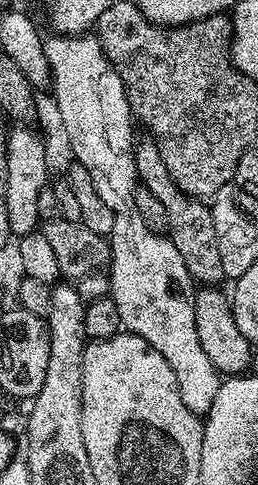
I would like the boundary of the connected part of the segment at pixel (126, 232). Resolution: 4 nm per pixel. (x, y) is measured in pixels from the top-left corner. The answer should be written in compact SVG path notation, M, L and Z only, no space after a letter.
M51 35L44 40L43 50L51 68L49 89L55 92L55 109L59 112L67 145L74 160L89 171L97 196L113 211L113 231L109 235L109 295L117 303L121 326L126 332L145 339L153 351L161 351L161 359L177 375L177 387L181 399L185 399L185 407L206 415L213 407L213 399L217 399L221 374L209 363L209 355L205 355L201 339L197 339L197 323L193 319L195 289L189 271L185 271L181 251L173 247L170 237L149 231L141 215L137 215L137 203L133 203L137 184L137 125L131 116L121 75L109 63L95 35Z

